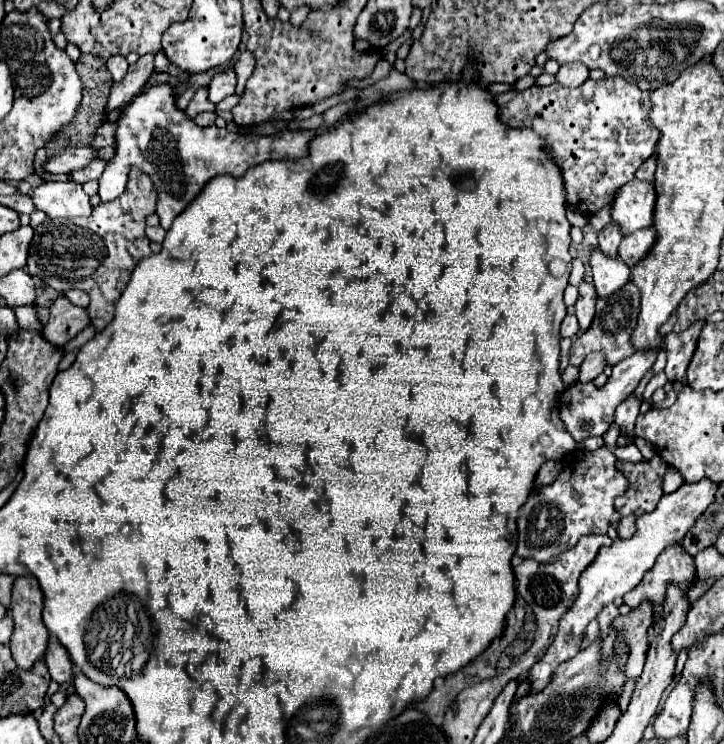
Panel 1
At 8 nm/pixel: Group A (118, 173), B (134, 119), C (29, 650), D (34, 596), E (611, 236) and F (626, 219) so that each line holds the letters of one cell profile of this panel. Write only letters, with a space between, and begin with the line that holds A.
A B
C D
E
F

